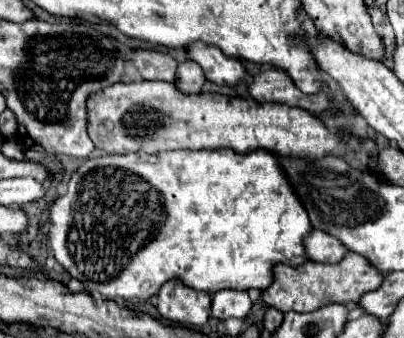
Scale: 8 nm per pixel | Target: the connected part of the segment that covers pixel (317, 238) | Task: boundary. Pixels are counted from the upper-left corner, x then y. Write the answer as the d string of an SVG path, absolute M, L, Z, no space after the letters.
M313 229L309 237L305 239L307 255L311 261L321 261L321 263L339 263L349 249L343 249L341 241L335 241L329 233L321 233L319 229Z

